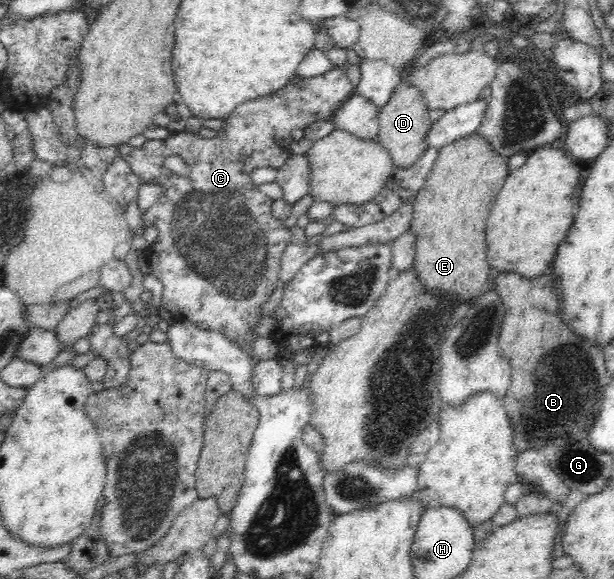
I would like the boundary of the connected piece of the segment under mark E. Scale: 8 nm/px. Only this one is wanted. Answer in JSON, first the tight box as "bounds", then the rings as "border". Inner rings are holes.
{"bounds":[411,131,508,300],"border":[[[478,131],[469,136],[457,138],[439,150],[431,172],[415,198],[411,230],[415,232],[417,243],[414,270],[418,272],[420,284],[437,294],[450,296],[452,300],[474,300],[491,288],[488,273],[491,266],[486,262],[486,214],[490,212],[496,195],[500,192],[508,172],[508,156],[498,154],[487,138]]]}

